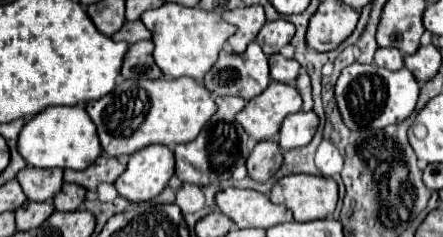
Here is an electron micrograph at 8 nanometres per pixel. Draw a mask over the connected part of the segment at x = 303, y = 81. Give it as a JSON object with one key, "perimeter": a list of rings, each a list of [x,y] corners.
{"perimeter":[[[300,73],[298,75],[298,79],[296,79],[296,87],[298,87],[298,91],[300,91],[300,95],[302,95],[302,111],[310,111],[312,109],[312,89],[310,89],[310,77],[308,77],[308,73]]]}

